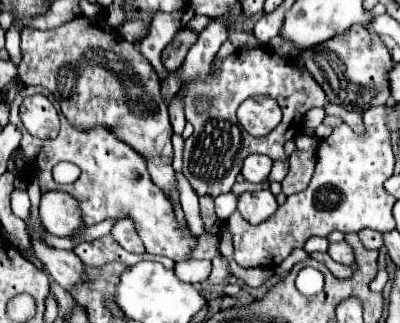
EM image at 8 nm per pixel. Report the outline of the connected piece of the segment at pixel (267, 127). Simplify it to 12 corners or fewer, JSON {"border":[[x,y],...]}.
{"border":[[256,95],[238,107],[237,119],[262,137],[280,123],[276,99]]}

